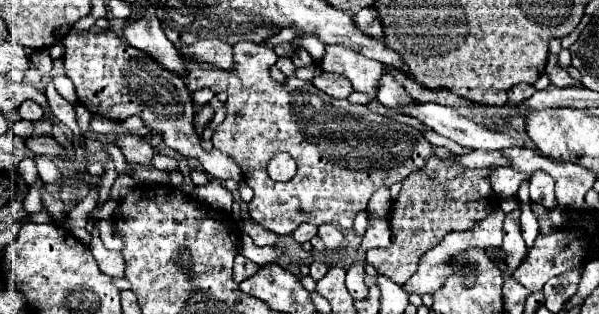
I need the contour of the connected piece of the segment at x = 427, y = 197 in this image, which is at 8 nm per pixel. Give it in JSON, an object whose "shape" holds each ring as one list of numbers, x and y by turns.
{"shape":[[433,154,429,166,421,170,421,174,411,174,405,178,399,196,393,200,393,244,385,250,369,250,367,262,393,282,405,284,417,270,417,262,427,250,439,244,447,232,471,228,489,212,495,200,497,198,487,180,487,170,463,170,455,164,441,162]]}

